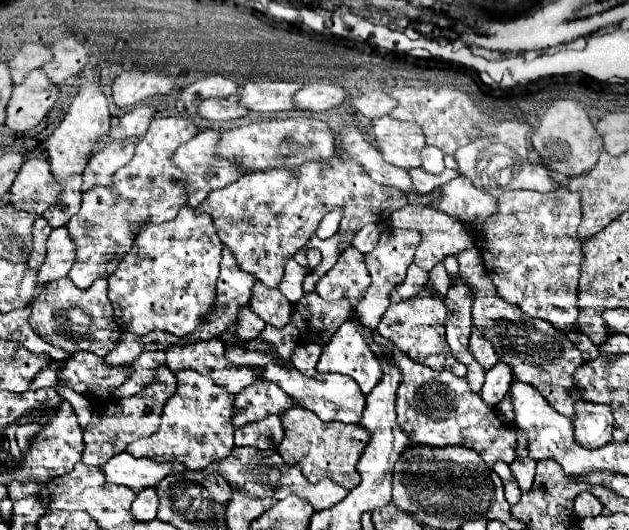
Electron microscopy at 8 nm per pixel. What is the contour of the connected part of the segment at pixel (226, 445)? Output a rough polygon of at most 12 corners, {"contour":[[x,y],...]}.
{"contour":[[177,372],[135,458],[203,470],[233,450],[233,394]]}

